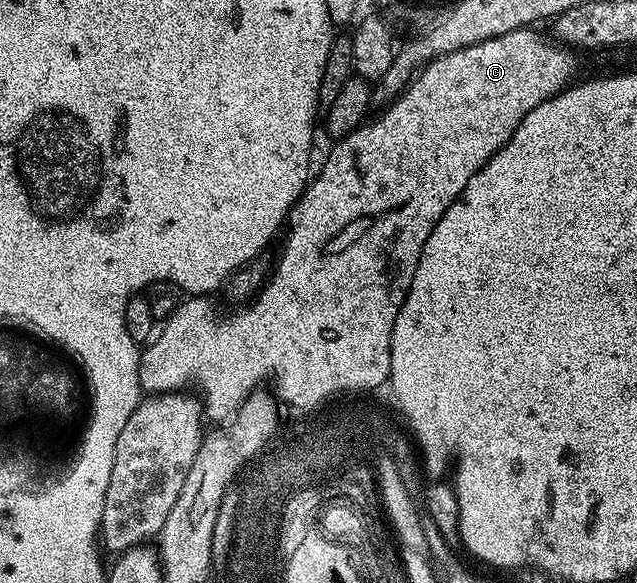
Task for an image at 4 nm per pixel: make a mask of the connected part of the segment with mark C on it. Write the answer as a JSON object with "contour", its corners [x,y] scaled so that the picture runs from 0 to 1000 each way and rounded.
{"contour":[[[821,46],[765,70],[749,70],[744,77],[728,81],[714,91],[683,98],[661,120],[662,132],[661,125],[651,130],[644,144],[608,178],[612,182],[589,208],[576,206],[564,221],[556,221],[546,235],[529,237],[523,244],[524,257],[513,266],[505,292],[501,297],[498,292],[491,298],[490,309],[452,367],[449,415],[444,417],[443,436],[430,455],[430,470],[425,475],[422,470],[416,477],[411,494],[405,497],[397,515],[375,521],[380,525],[364,532],[363,537],[349,539],[323,506],[298,506],[281,515],[279,525],[253,552],[240,583],[221,600],[217,616],[218,662],[235,678],[300,667],[314,683],[322,712],[336,708],[338,717],[349,717],[349,708],[361,708],[361,702],[367,702],[374,688],[400,672],[410,662],[405,659],[421,652],[422,647],[427,650],[429,667],[443,667],[443,681],[455,681],[451,696],[469,705],[493,705],[510,681],[518,681],[523,674],[543,674],[548,667],[593,667],[598,660],[604,662],[612,650],[615,561],[647,492],[659,431],[666,431],[666,417],[672,417],[672,403],[678,403],[691,369],[697,369],[697,362],[710,355],[710,348],[728,328],[735,307],[752,297],[766,280],[766,273],[776,269],[777,259],[797,245],[797,238],[807,230],[823,197],[829,197],[835,184],[854,177],[862,166],[871,166],[903,137],[901,98],[895,93],[900,89],[868,62],[856,63],[854,58],[843,57],[845,53],[838,46]]]}

